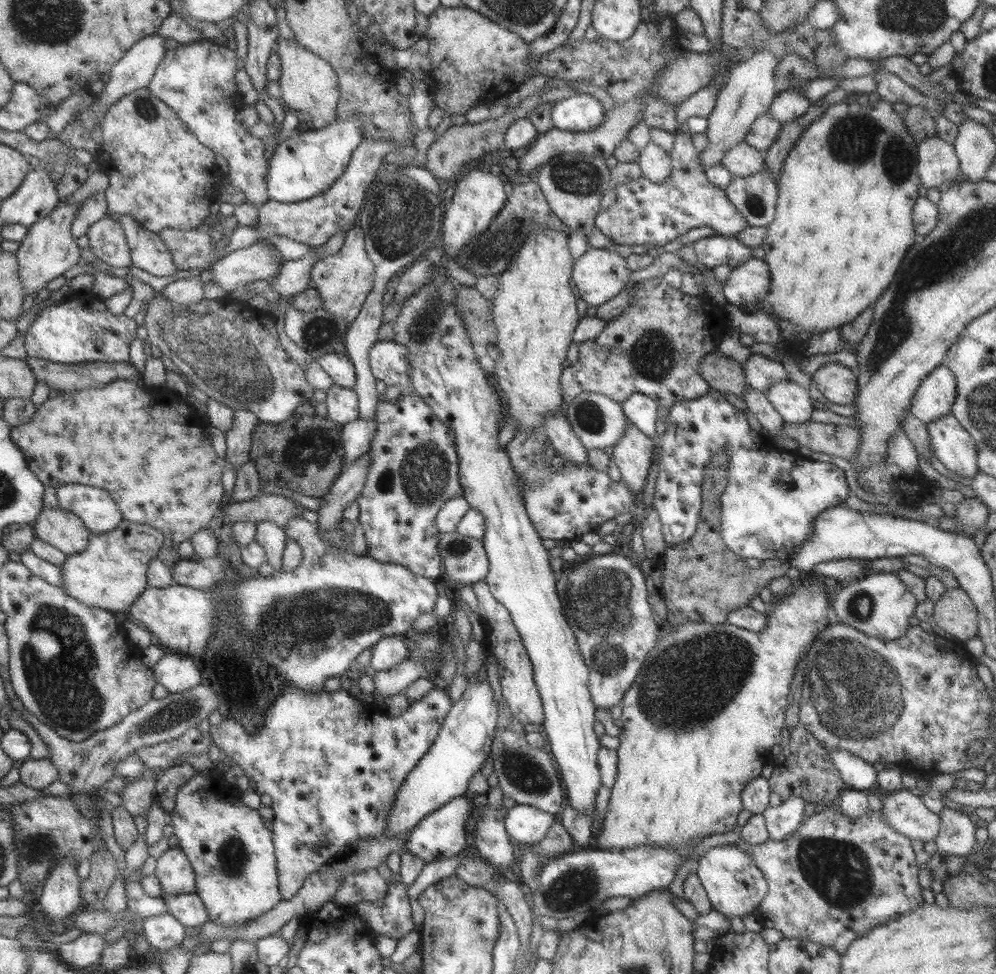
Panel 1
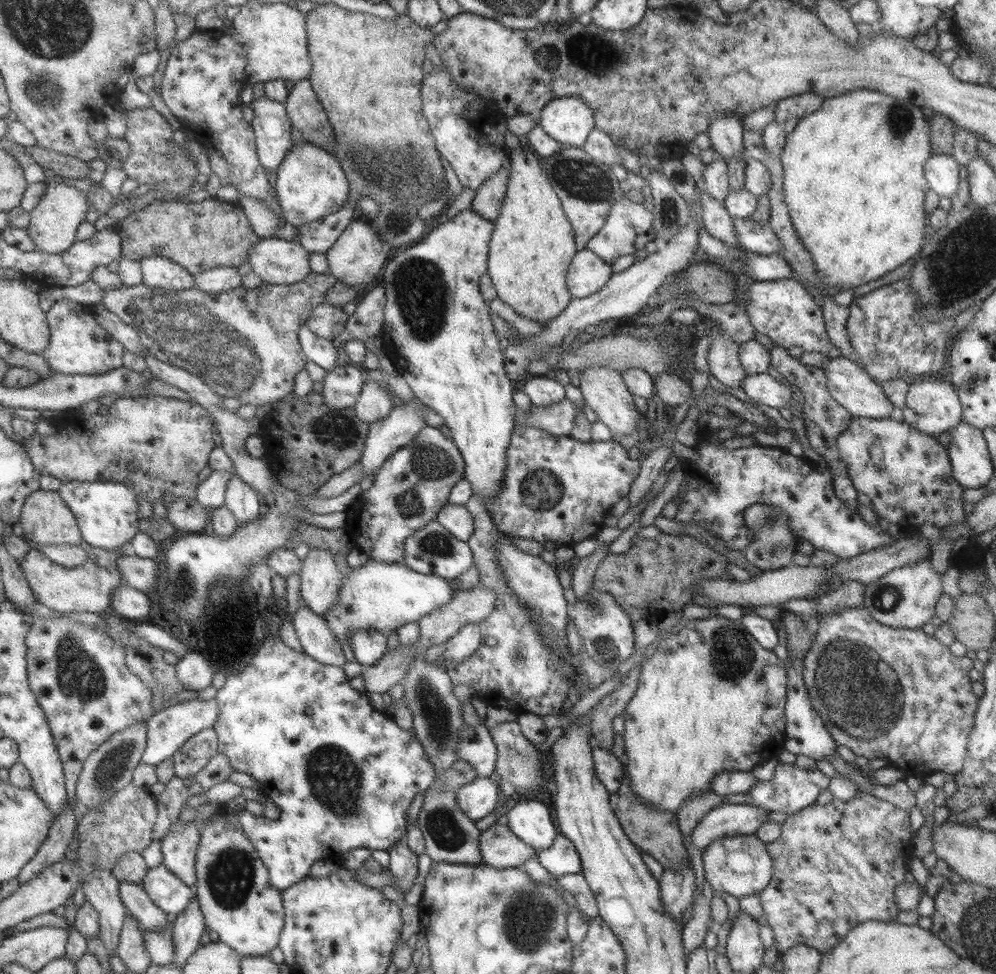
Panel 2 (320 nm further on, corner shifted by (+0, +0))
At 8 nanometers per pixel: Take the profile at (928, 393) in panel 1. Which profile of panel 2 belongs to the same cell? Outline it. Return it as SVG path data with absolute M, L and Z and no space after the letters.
M936 376L915 379L913 383L908 384L904 406L896 411L896 416L918 432L936 437L943 432L950 432L962 422L962 408L956 390L947 377Z

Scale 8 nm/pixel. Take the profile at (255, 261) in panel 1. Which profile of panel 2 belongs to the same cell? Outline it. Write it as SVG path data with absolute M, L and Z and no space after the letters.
M279 237L259 239L251 248L247 260L261 283L287 285L304 280L310 274L309 253L297 241L289 242Z

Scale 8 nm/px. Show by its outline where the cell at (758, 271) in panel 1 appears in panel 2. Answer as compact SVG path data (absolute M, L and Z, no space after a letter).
M791 279L753 281L745 292L745 304L741 307L755 333L768 336L776 346L788 349L799 347L803 353L821 353L829 359L839 357L839 350L827 335L822 310L813 296L799 282Z

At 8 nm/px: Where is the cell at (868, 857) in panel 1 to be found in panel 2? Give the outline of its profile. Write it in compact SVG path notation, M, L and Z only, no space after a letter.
M859 791L847 802L833 799L824 806L814 803L784 820L779 837L765 844L771 855L772 875L767 886L756 894L772 928L777 952L804 944L820 953L827 953L856 924L870 920L894 920L899 912L894 888L905 882L906 861L913 854L909 813Z

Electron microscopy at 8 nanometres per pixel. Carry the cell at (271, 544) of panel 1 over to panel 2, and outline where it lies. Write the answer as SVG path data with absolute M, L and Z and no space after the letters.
M234 474L226 484L224 507L232 512L238 525L251 522L260 513L257 493Z

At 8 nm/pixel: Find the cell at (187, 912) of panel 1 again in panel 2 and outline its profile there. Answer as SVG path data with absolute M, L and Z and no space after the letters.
M163 863L155 868L148 868L141 885L157 908L175 917L196 898L194 890L169 872Z

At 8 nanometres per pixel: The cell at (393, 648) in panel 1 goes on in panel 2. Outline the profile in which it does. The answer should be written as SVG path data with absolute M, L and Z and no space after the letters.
M373 629L351 633L346 641L354 654L355 661L363 665L375 664L387 651L385 648L386 634Z

